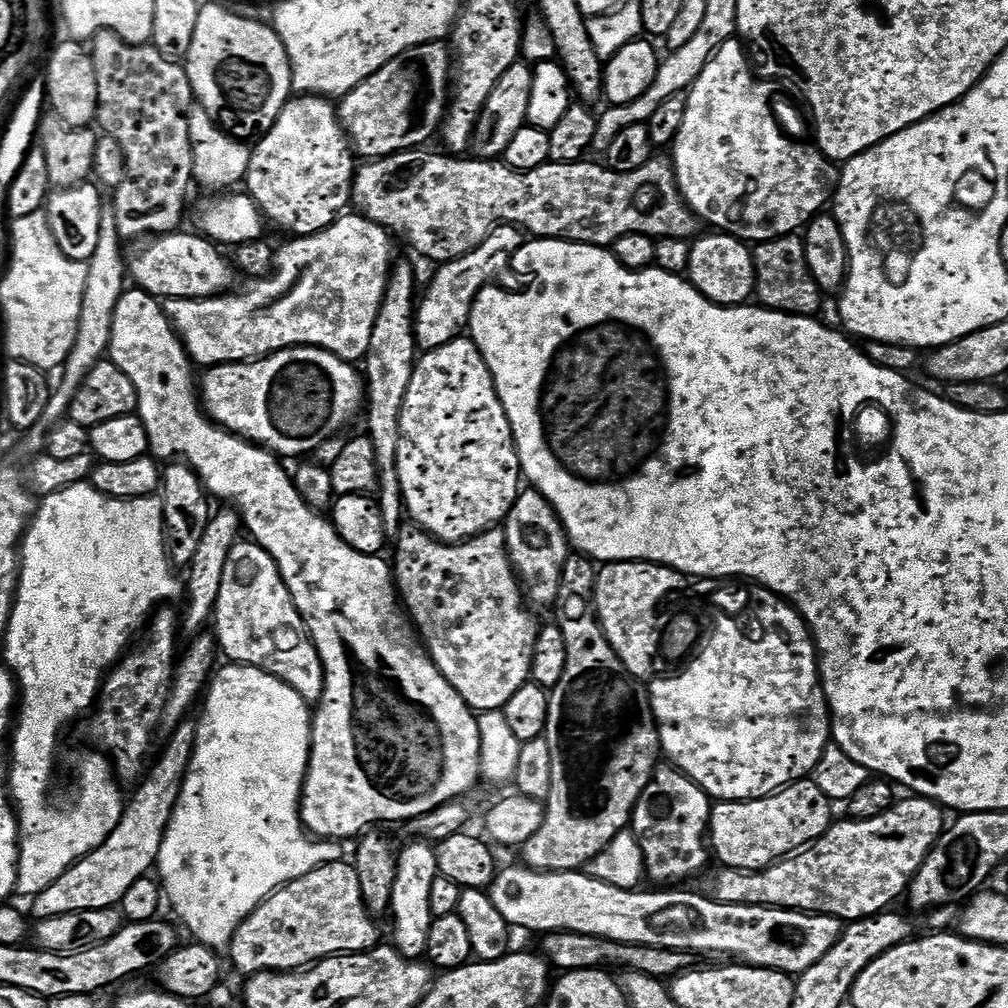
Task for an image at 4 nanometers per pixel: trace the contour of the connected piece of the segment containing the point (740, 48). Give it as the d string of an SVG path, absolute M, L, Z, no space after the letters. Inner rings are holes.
M733 38L726 41L706 62L700 77L692 84L686 93L688 105L686 106L686 118L682 122L682 130L676 135L675 144L671 145L670 163L676 169L676 185L680 187L680 193L684 195L684 202L692 209L701 221L713 224L713 229L721 233L737 236L738 239L745 242L763 242L766 240L777 240L780 236L790 236L799 233L807 225L813 216L821 211L820 208L824 203L829 203L830 193L834 188L834 164L833 161L827 160L824 153L815 147L807 148L804 144L795 144L790 137L784 136L785 129L777 120L777 116L768 116L768 96L773 100L781 99L782 92L779 87L774 87L771 92L760 92L757 88L760 80L758 76L752 73L752 68L748 65L748 56L745 45L739 39Z

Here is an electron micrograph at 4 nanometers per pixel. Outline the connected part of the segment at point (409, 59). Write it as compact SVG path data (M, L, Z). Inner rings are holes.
M447 43L422 44L394 58L376 73L370 74L357 88L346 93L339 101L338 115L355 155L365 156L363 159L368 162L382 160L398 152L419 149L419 144L426 143L432 135L436 136L441 131L449 107L450 77L453 72L454 60Z

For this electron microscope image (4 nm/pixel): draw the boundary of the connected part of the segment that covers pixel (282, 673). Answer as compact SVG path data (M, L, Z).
M237 542L233 546L226 558L225 569L222 570L221 589L218 590L214 611L215 643L223 655L224 652L228 655L227 659L231 663L249 664L274 674L279 680L298 690L298 694L309 706L315 706L320 703L324 693L324 667L318 650L311 636L308 635L308 627L305 626L304 619L294 606L294 598L290 598L290 590L280 577L274 558L270 558L270 554L259 544L247 543Z

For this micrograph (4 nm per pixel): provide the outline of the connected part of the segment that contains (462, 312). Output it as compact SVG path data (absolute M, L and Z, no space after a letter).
M501 226L480 243L474 252L467 252L457 260L445 260L432 276L428 289L423 289L414 309L414 327L416 329L416 347L421 353L438 350L446 342L457 339L467 329L478 294L493 283L492 280L503 268L512 263L512 253L520 247L522 236L511 226Z

